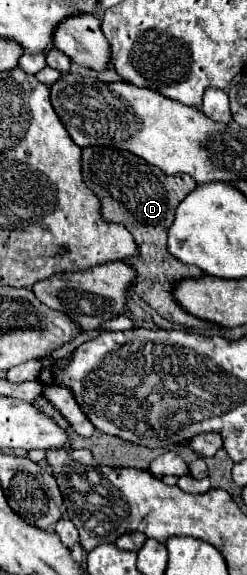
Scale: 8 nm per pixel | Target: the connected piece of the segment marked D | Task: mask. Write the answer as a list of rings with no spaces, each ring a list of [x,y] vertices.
[[[88,146],[82,150],[82,176],[88,188],[98,196],[102,202],[102,216],[108,222],[118,222],[126,226],[140,250],[136,260],[130,264],[136,268],[138,278],[132,290],[150,304],[160,316],[168,318],[174,324],[182,324],[186,328],[212,328],[216,324],[206,322],[188,314],[174,298],[174,288],[184,278],[202,278],[204,274],[200,268],[186,266],[176,260],[166,246],[168,226],[172,226],[176,206],[196,188],[196,182],[188,174],[168,176],[156,166],[148,164],[146,160],[134,156],[132,152],[118,150],[118,148],[104,148],[104,146]]]

